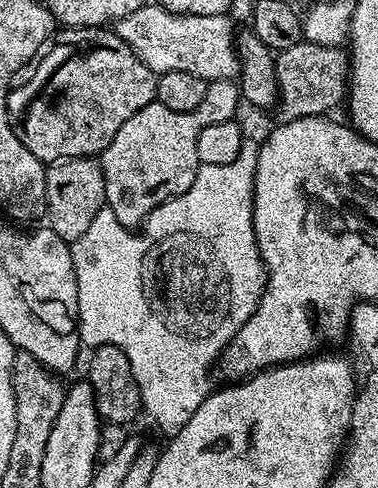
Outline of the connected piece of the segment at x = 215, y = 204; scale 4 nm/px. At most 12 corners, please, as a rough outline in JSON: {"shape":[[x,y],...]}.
{"shape":[[257,147],[71,244],[77,332],[172,437],[255,313]]}

